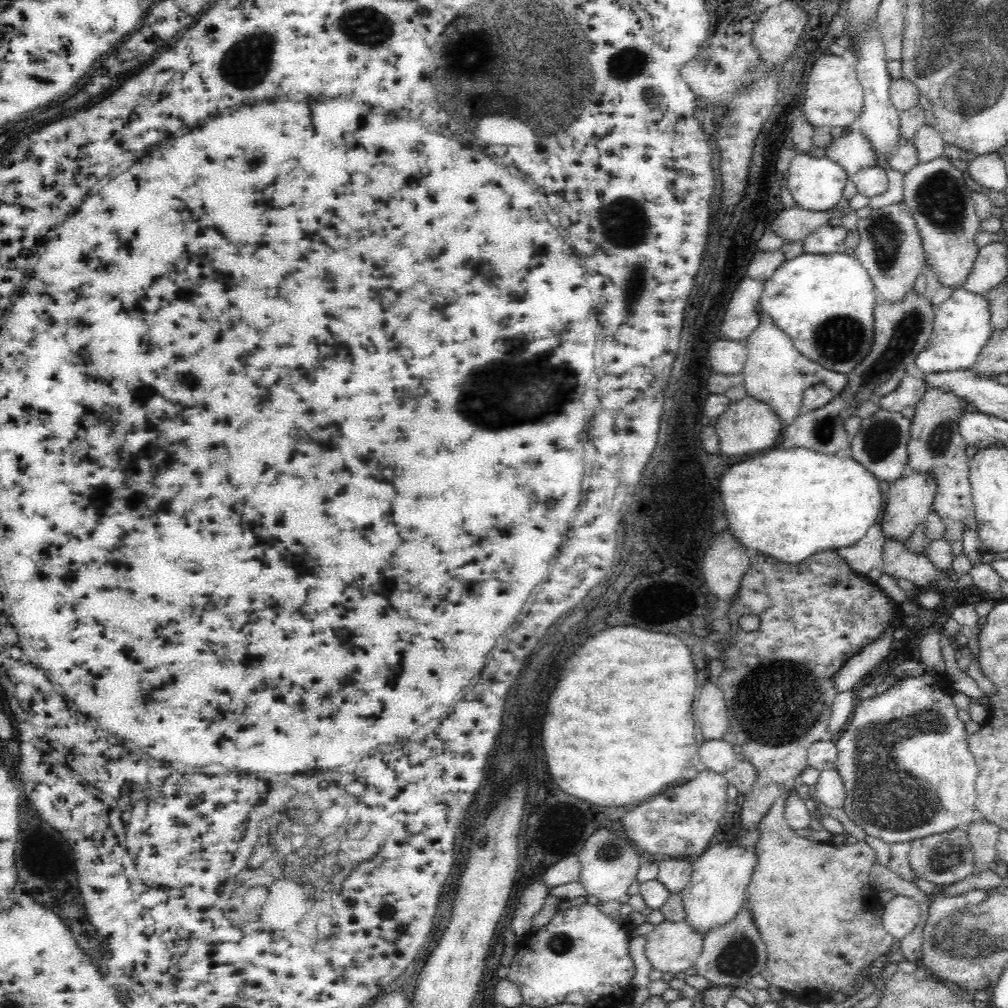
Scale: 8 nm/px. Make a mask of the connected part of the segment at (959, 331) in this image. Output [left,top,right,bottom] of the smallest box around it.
[914,288,994,373]

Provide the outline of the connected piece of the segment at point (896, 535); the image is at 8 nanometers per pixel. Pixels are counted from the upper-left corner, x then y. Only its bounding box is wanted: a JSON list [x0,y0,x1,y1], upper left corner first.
[879,473,935,543]

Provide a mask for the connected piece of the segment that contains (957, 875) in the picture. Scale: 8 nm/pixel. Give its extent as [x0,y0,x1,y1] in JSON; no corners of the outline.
[909,828,972,887]

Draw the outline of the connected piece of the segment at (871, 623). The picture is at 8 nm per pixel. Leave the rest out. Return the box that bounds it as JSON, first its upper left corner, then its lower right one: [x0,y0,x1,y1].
[718,550,897,831]

